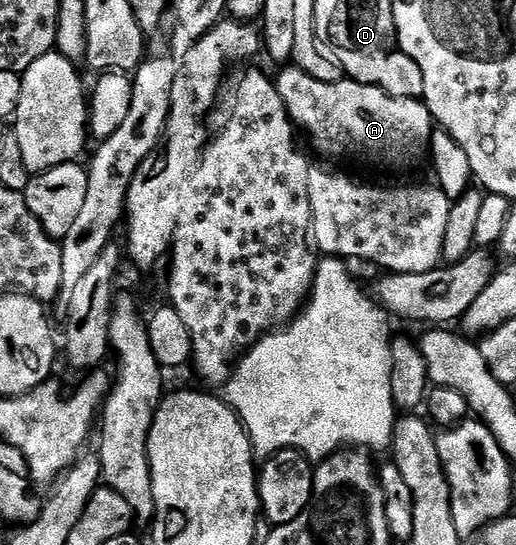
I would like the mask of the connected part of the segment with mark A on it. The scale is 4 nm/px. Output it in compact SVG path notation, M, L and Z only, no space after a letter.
M295 66L281 68L284 69L274 76L278 94L282 94L282 102L288 107L288 116L293 125L312 139L318 151L329 152L332 156L369 156L384 164L412 164L423 152L425 155L429 151L434 121L423 99L394 98L386 95L375 83L359 84L351 78L327 84L318 82L318 78L310 78L310 74Z

